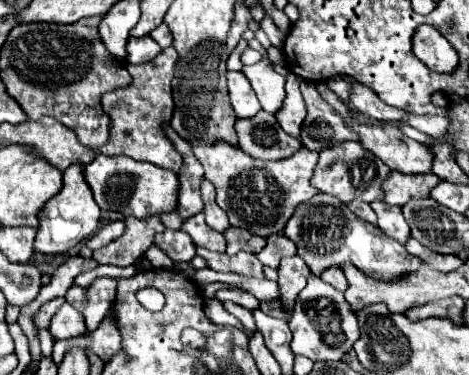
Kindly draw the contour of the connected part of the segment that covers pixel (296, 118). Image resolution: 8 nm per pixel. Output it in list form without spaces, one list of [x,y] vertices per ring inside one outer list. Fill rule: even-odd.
[[[293,73],[287,75],[287,87],[285,87],[287,97],[285,97],[283,107],[277,113],[277,121],[283,127],[283,131],[291,133],[291,137],[295,137],[295,139],[299,139],[301,123],[305,119],[305,103],[303,103],[301,91],[299,91],[299,83],[301,83],[299,77],[295,77]]]

